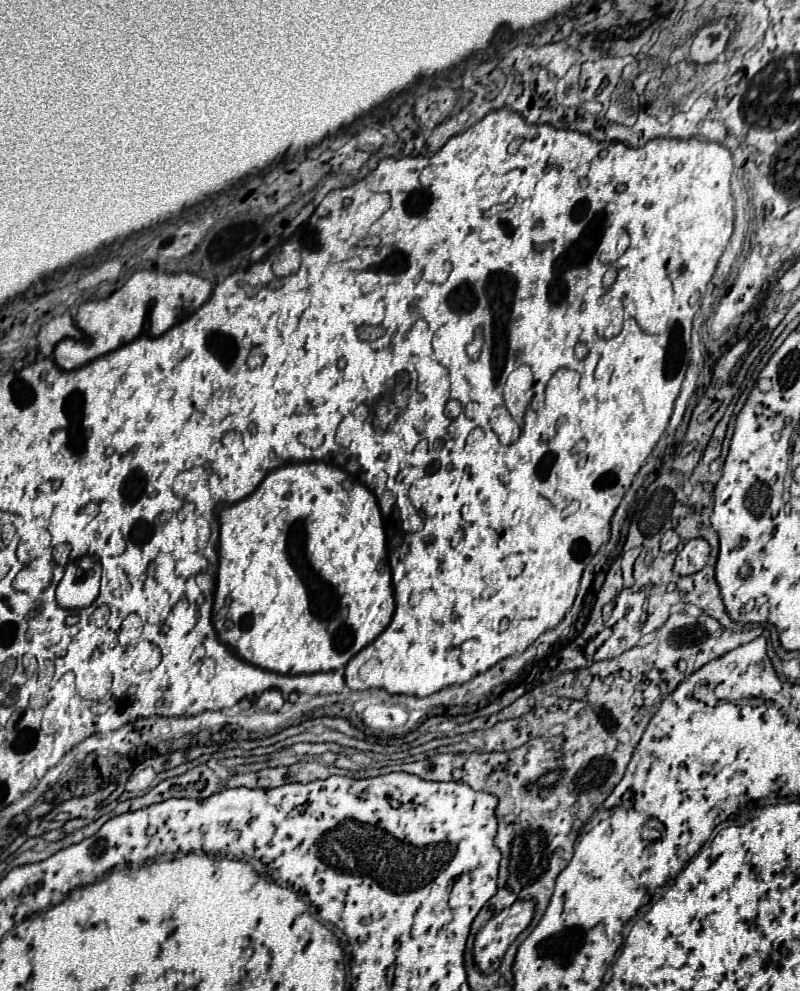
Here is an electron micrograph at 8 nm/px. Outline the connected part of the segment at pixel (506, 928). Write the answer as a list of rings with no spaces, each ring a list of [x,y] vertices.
[[[515,902],[487,922],[475,936],[475,962],[483,974],[499,968],[507,948],[529,926],[535,912],[535,902]]]

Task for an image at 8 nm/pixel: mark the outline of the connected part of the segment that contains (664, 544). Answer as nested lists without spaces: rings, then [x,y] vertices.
[[[667,530],[667,532],[663,534],[663,538],[661,538],[661,552],[667,554],[667,552],[675,550],[677,544],[679,544],[679,534],[677,534],[675,530]]]

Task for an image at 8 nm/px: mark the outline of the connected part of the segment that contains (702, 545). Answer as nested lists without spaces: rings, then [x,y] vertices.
[[[703,538],[689,540],[683,546],[683,550],[677,554],[675,572],[679,576],[695,574],[695,572],[699,572],[707,564],[707,558],[709,558],[709,544],[707,544],[707,540],[703,540]]]

